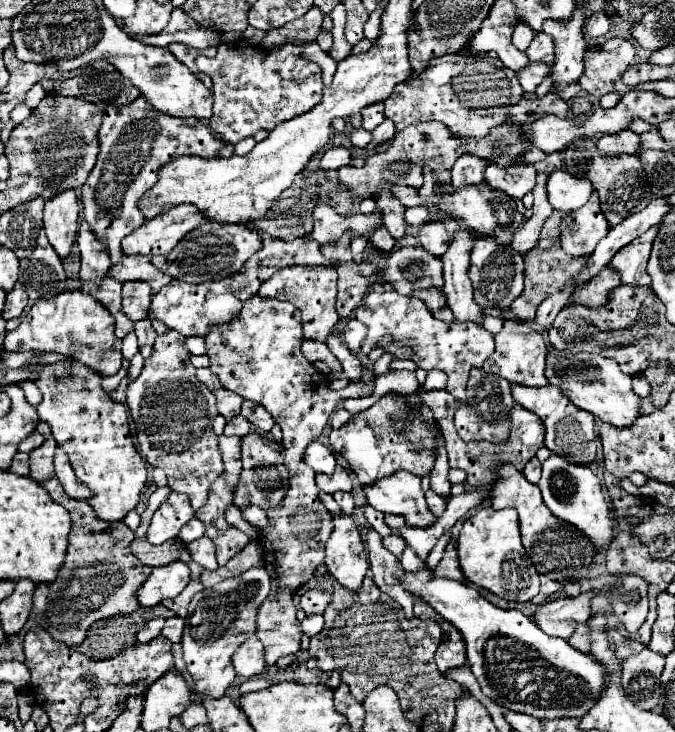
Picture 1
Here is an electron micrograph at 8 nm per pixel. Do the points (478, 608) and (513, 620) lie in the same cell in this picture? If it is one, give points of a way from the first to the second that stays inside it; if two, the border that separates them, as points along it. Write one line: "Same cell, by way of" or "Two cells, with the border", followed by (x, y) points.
Same cell, by way of (490, 623)

